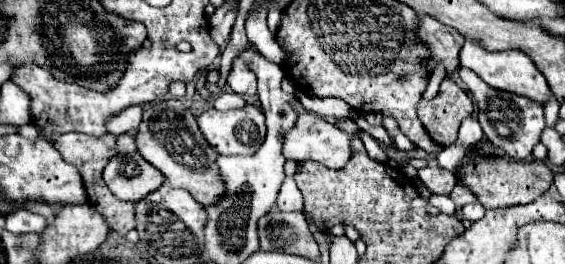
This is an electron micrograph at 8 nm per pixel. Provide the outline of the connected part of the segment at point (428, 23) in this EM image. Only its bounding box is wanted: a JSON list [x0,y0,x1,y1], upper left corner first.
[418,16,464,76]

